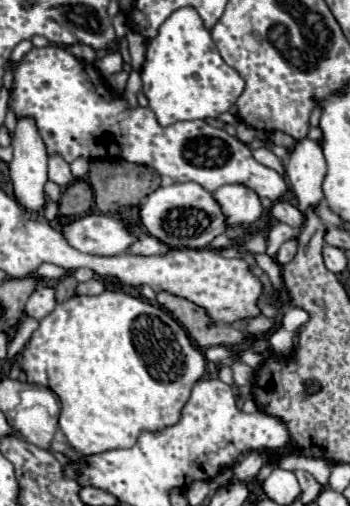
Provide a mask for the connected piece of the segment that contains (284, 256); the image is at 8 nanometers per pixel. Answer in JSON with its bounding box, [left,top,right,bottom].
[275,240,297,264]

